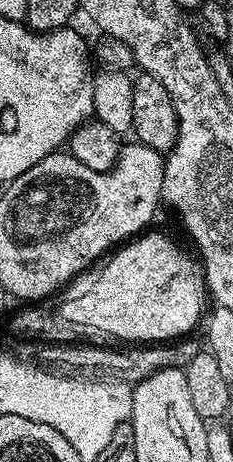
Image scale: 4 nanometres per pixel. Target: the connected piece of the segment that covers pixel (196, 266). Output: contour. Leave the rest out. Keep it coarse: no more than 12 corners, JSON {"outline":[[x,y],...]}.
{"outline":[[145,231],[73,292],[64,317],[120,343],[180,339],[210,301],[204,267]]}

